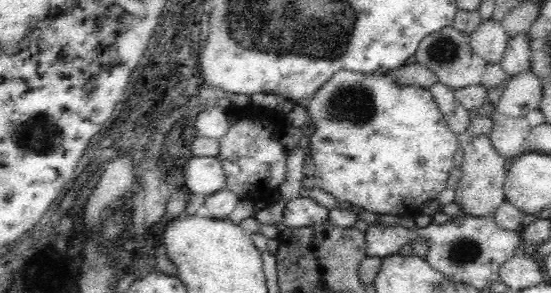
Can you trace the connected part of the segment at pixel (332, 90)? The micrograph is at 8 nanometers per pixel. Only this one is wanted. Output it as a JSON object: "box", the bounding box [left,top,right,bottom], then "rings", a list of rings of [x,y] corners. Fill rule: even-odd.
{"box":[305,70,460,215],"rings":[[[340,70],[326,84],[323,84],[319,88],[312,98],[305,103],[305,107],[306,111],[308,111],[308,116],[310,116],[311,124],[314,126],[308,152],[315,164],[315,173],[313,176],[317,180],[317,186],[328,192],[328,194],[332,194],[338,202],[348,200],[354,209],[369,210],[377,215],[400,215],[406,208],[410,208],[410,206],[420,207],[432,199],[436,199],[436,196],[446,188],[448,174],[450,174],[450,170],[454,167],[454,152],[460,146],[458,143],[458,134],[450,130],[446,119],[443,117],[437,103],[427,88],[400,84],[396,82],[394,75],[390,75],[390,72],[381,75],[368,74],[368,76],[364,76],[364,74]]]}

